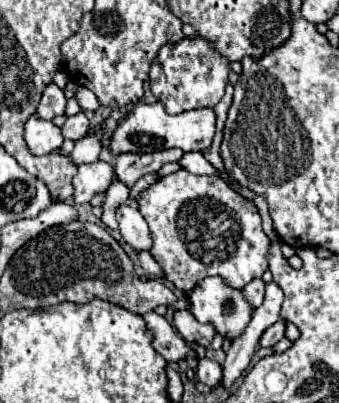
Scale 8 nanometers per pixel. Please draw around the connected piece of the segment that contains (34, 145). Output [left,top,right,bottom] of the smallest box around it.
[24,115,64,155]

